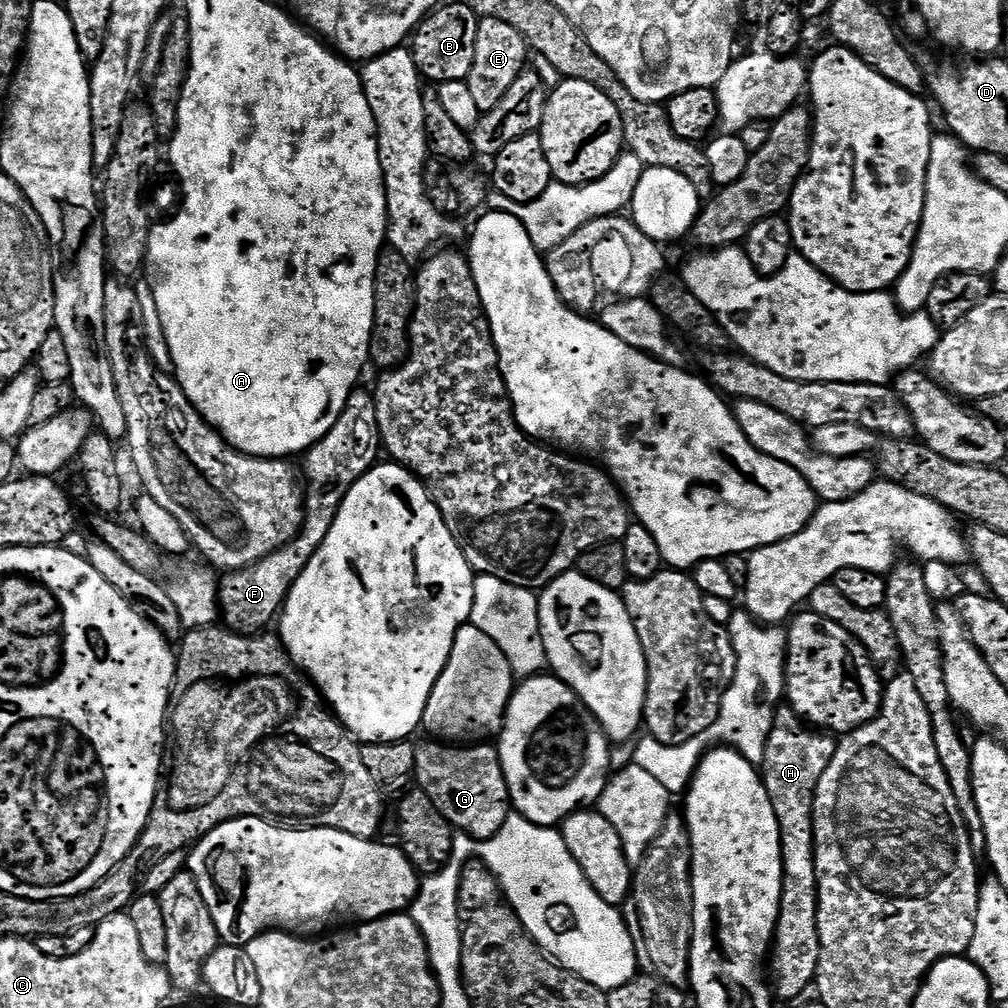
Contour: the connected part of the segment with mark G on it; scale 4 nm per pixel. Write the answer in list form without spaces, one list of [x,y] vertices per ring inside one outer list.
[[[452,742],[432,743],[416,744],[415,783],[457,833],[477,842],[498,835],[510,815],[499,747],[492,742],[472,742],[467,746],[457,746]]]

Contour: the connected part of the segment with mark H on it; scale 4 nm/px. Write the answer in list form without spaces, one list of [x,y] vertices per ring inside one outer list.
[[[777,707],[762,761],[762,779],[778,818],[780,849],[784,859],[782,898],[776,935],[770,949],[770,987],[777,1001],[796,1000],[807,988],[809,991],[818,970],[818,886],[812,803],[818,778],[822,778],[826,766],[830,766],[837,743],[835,735],[805,726],[791,708]]]

